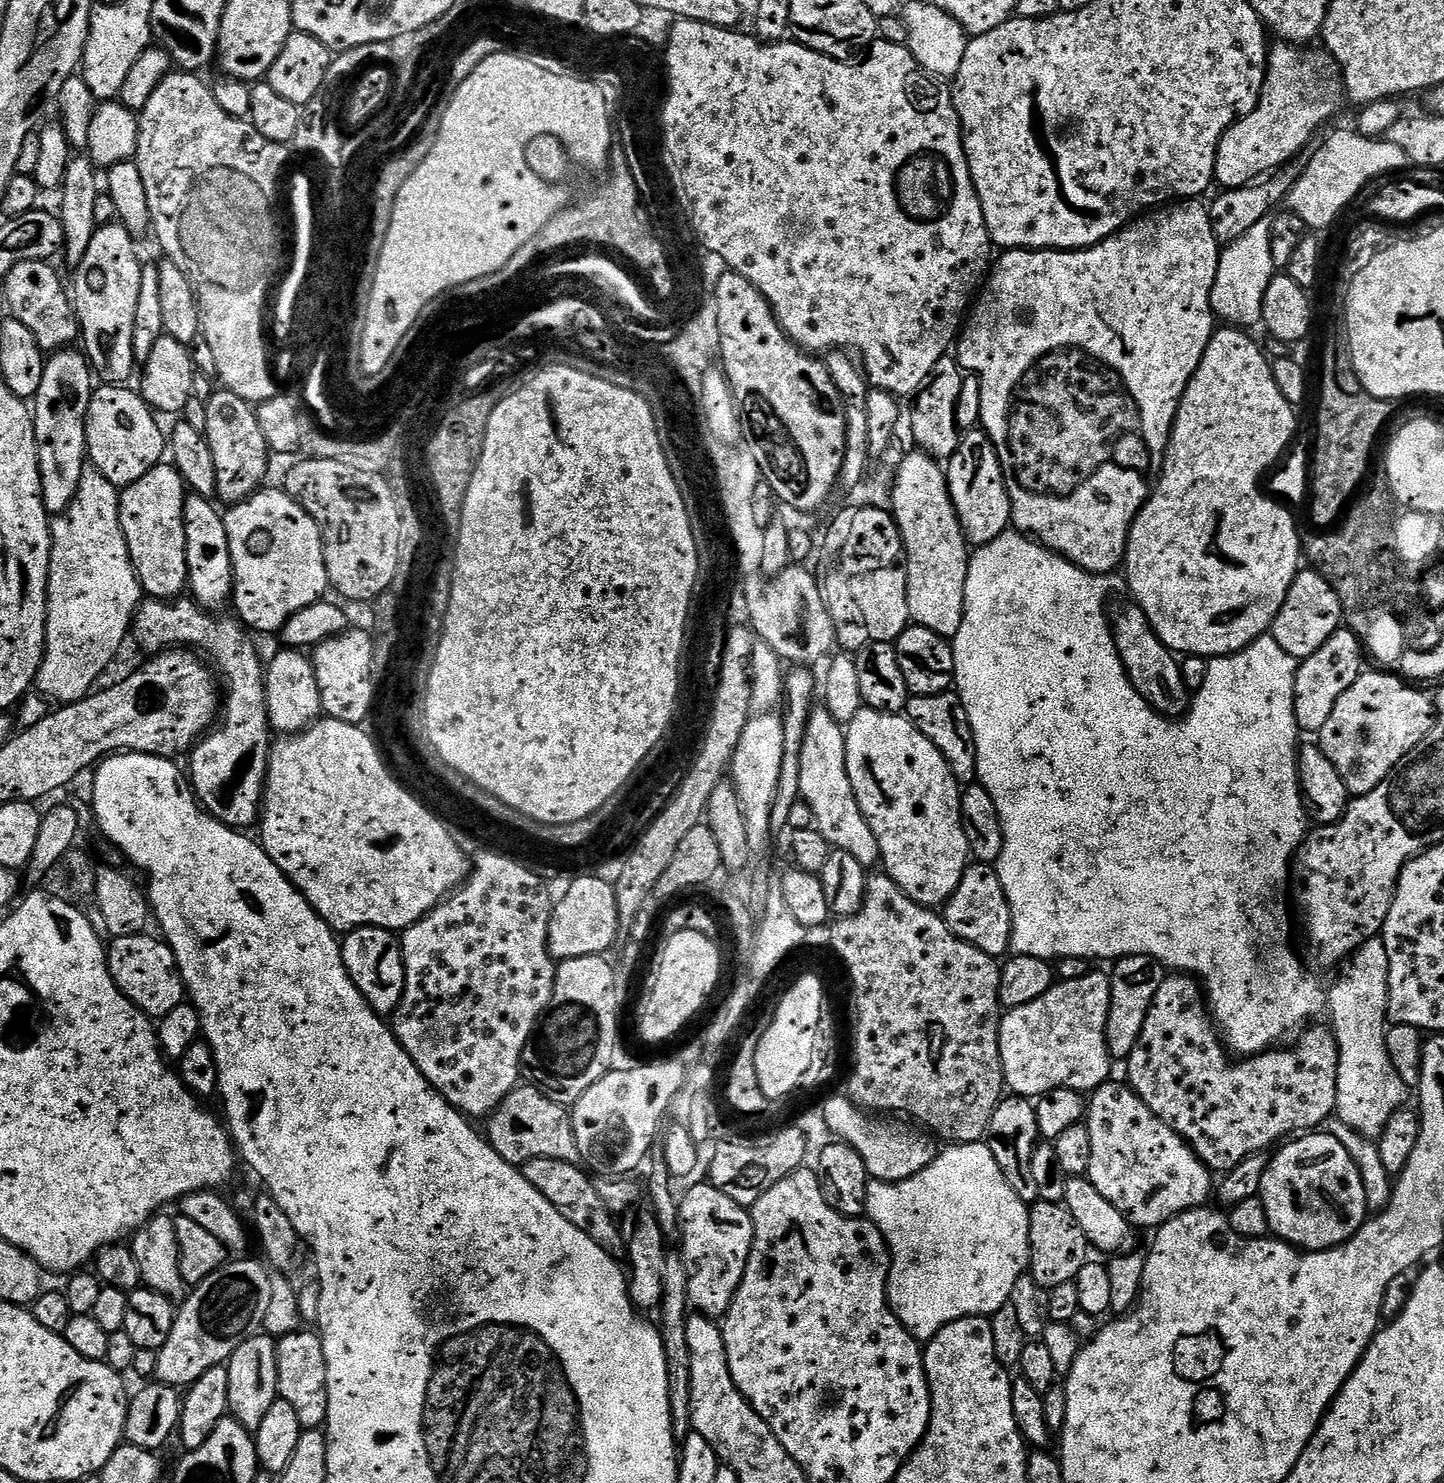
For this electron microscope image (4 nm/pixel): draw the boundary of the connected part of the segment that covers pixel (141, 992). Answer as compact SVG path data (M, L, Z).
M141 934L134 937L118 937L107 945L108 969L118 990L139 1012L149 1018L170 1014L179 1004L185 1003L184 979L178 970L172 948L163 939Z

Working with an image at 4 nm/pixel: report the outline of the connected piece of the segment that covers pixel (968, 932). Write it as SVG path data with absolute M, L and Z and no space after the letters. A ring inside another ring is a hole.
M969 863L962 880L958 882L958 888L943 905L942 915L954 935L978 946L978 950L997 958L1009 955L1012 946L1010 902L1006 902L1006 890L1002 890L1002 882L993 865Z

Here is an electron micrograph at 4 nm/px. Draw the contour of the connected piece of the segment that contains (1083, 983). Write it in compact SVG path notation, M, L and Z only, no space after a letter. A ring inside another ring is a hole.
M1090 970L1082 978L1053 983L1042 998L1034 998L1034 1002L1026 1002L1026 1006L1007 1009L1000 1017L1000 1057L1005 1085L1017 1096L1039 1098L1059 1088L1091 1094L1109 1083L1111 1076L1108 1075L1114 1067L1106 1046L1106 1018L1110 1010L1111 989L1112 978L1107 971Z

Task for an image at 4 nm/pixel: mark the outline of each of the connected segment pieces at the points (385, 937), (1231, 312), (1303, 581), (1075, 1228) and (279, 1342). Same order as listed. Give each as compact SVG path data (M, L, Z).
M355 928L343 937L340 957L344 959L348 977L352 979L354 986L358 986L362 998L366 998L366 1002L379 1016L391 1017L404 993L404 955L400 949L397 933L390 932L386 928Z
M1268 220L1258 222L1254 230L1250 230L1242 238L1238 238L1236 244L1227 245L1221 251L1220 265L1216 281L1212 287L1212 311L1217 317L1224 319L1223 323L1228 326L1235 326L1241 330L1252 330L1252 327L1259 325L1262 321L1262 302L1266 294L1266 286L1273 278L1274 269L1270 258L1270 242L1268 241Z
M1301 570L1296 573L1290 586L1290 594L1286 594L1286 602L1282 602L1282 610L1278 610L1278 618L1274 618L1270 634L1298 662L1310 658L1322 646L1326 646L1326 638L1342 627L1344 615L1339 594L1332 581L1317 570Z
M1041 1199L1031 1205L1028 1262L1030 1274L1034 1282L1038 1282L1038 1286L1051 1290L1073 1283L1078 1270L1082 1270L1082 1266L1089 1263L1088 1252L1090 1253L1089 1242L1068 1207Z
M299 1330L279 1337L276 1340L276 1357L279 1399L290 1402L294 1414L298 1414L301 1429L323 1429L328 1422L328 1383L321 1337L312 1330Z

